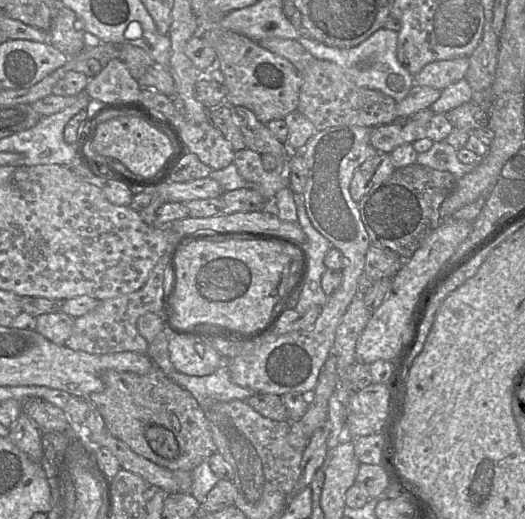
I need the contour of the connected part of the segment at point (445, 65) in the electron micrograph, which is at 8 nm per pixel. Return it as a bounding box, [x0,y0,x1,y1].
[414,56,469,90]

